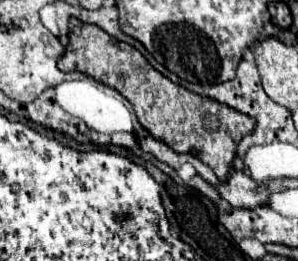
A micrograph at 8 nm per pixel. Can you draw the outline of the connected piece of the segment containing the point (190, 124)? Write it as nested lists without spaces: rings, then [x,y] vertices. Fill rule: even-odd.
[[[75,17],[69,19],[69,43],[65,53],[59,57],[57,67],[61,71],[81,71],[95,81],[117,89],[131,101],[139,123],[149,133],[153,133],[153,137],[163,139],[177,153],[195,153],[195,157],[199,157],[215,171],[219,181],[225,181],[229,175],[231,163],[237,153],[237,143],[255,127],[253,117],[205,95],[187,91],[167,77],[161,77],[161,73],[155,71],[133,45],[117,41],[101,27],[83,23]]]

